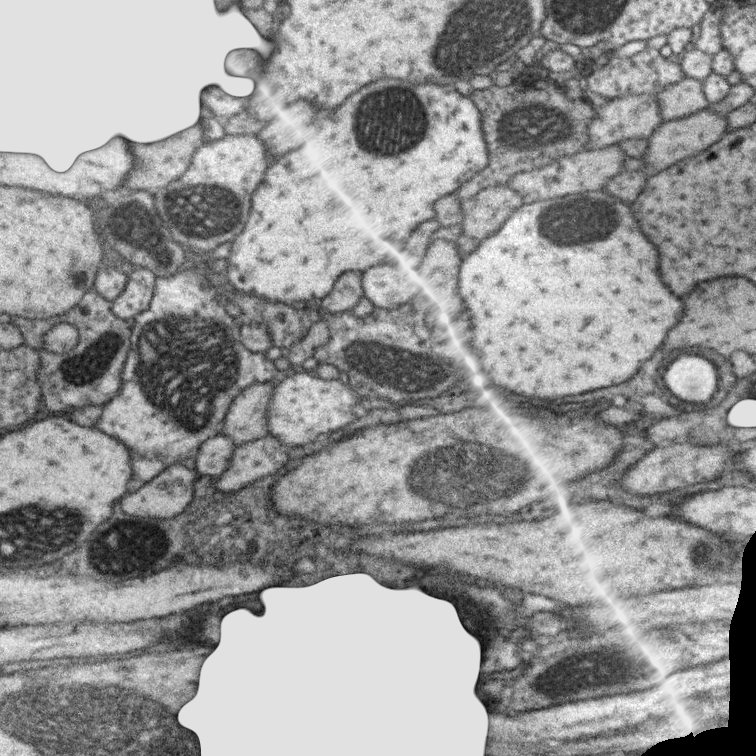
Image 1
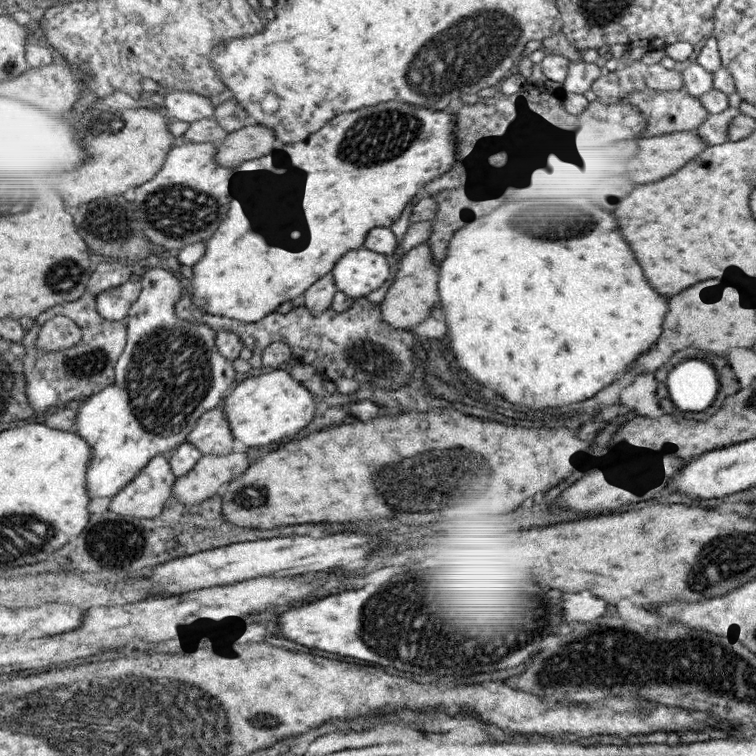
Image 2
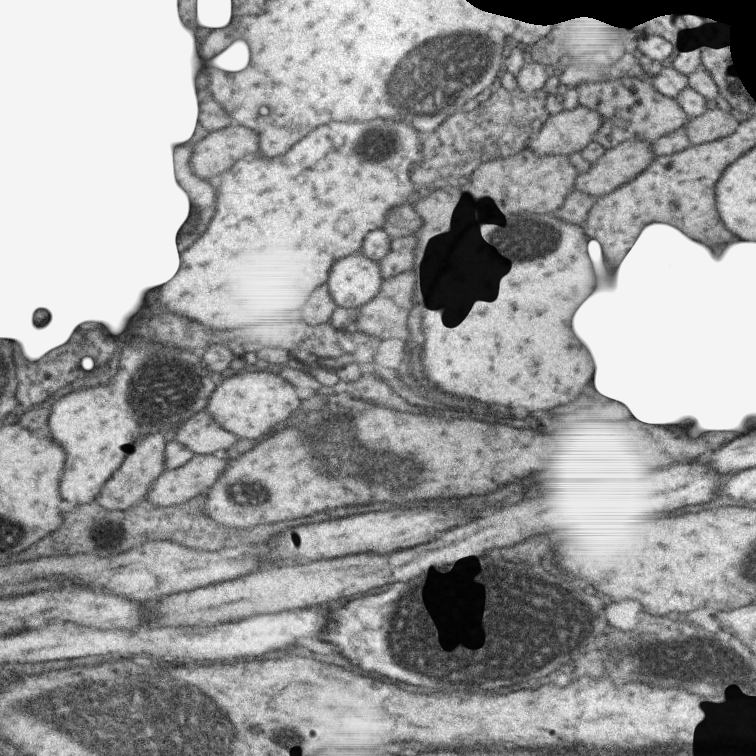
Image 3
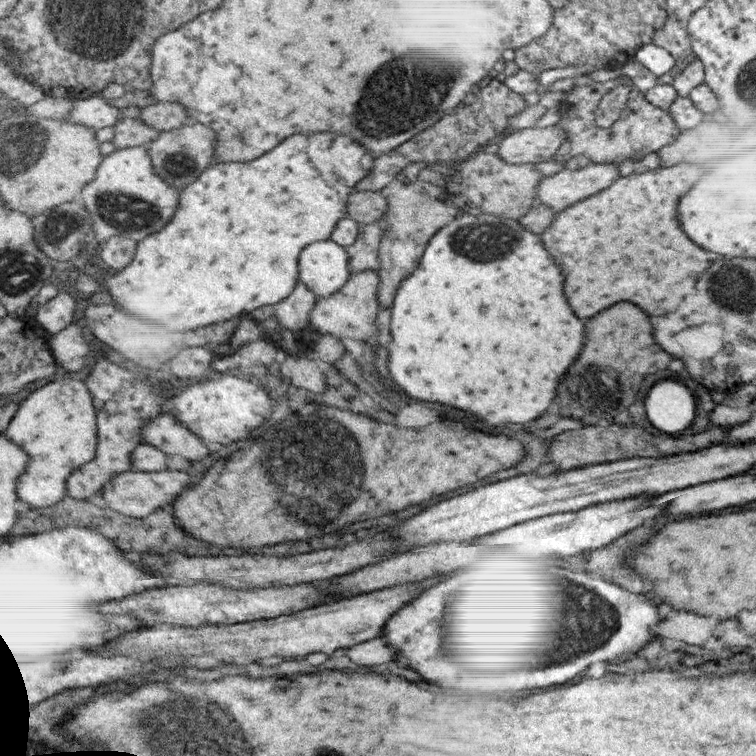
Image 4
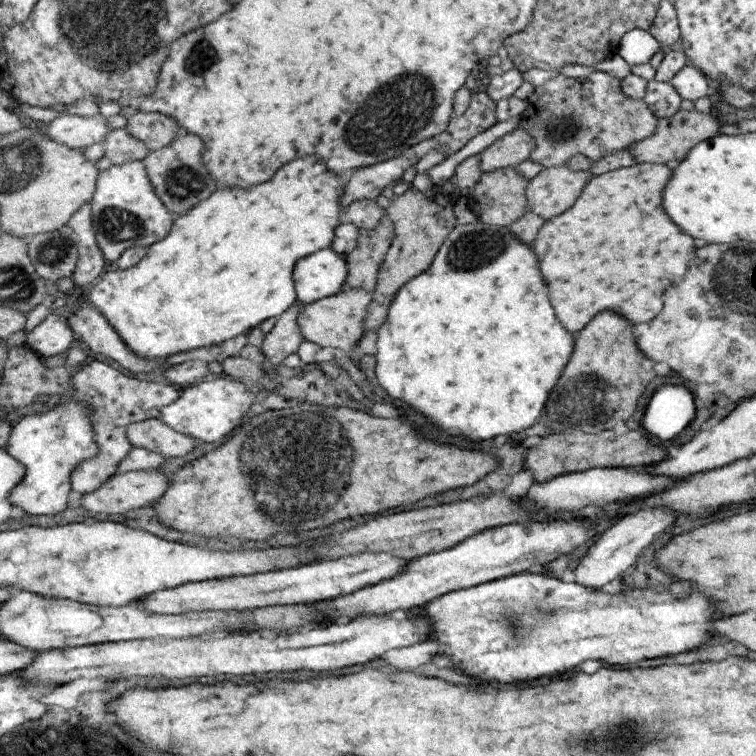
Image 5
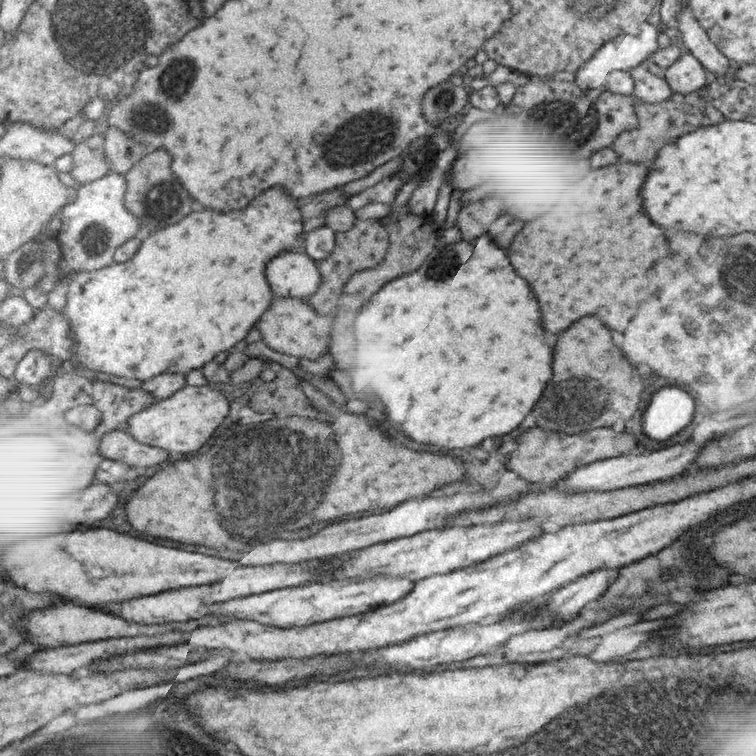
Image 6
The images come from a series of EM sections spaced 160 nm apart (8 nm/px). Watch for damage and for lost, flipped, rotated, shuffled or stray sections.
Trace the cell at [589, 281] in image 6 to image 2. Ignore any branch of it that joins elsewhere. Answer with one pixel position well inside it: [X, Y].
[695, 226]

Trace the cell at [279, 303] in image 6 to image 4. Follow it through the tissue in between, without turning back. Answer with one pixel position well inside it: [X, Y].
[355, 313]

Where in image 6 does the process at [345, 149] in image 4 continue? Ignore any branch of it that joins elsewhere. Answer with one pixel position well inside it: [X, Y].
[199, 289]

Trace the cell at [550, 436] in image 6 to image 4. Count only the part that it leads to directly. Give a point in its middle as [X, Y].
[603, 442]

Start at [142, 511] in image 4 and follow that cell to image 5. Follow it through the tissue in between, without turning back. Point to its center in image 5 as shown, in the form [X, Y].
[130, 491]

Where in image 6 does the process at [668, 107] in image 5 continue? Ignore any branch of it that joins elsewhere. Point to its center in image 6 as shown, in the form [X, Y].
[648, 88]

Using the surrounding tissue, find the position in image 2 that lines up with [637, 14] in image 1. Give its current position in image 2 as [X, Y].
[652, 23]

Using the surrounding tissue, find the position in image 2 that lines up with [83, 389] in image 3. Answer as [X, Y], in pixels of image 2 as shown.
[86, 393]

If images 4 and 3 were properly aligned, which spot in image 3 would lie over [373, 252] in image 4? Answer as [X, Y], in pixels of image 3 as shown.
[386, 262]

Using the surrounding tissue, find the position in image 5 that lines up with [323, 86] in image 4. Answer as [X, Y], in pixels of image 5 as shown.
[340, 86]

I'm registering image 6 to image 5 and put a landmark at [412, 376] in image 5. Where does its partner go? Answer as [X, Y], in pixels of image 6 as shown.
[417, 368]

